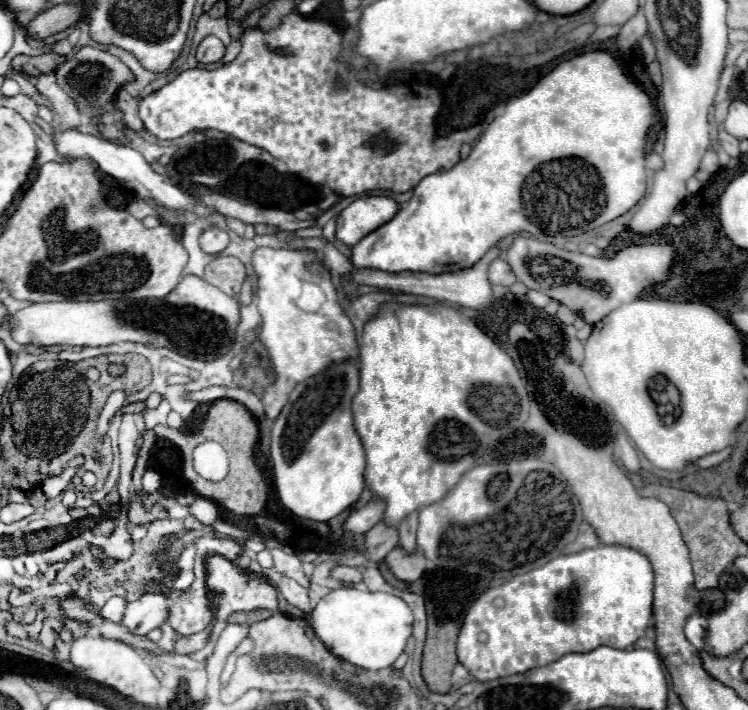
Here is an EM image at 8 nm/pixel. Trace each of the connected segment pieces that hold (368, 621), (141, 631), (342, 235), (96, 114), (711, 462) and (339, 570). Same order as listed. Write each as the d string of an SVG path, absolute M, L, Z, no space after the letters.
M340 588L332 590L316 604L316 608L308 614L308 622L332 654L342 656L364 670L378 672L388 668L404 652L412 634L414 618L410 606L394 594Z
M144 594L140 600L130 602L126 606L120 624L126 626L128 632L136 636L144 636L166 622L166 610L168 610L168 602L164 594Z
M362 196L344 208L336 218L336 238L354 246L366 234L394 218L398 204L390 196Z
M84 46L80 48L76 54L68 56L64 64L60 64L56 68L56 80L60 84L60 88L76 102L76 108L94 124L100 126L104 138L114 140L120 138L120 122L122 122L122 114L118 110L114 110L112 102L114 102L114 92L128 80L132 80L132 72L112 54L98 50L98 48L90 48Z
M724 448L724 450L720 450L720 452L714 452L714 454L708 454L708 456L704 456L704 458L698 458L696 462L694 462L694 466L696 468L712 468L712 466L718 466L722 460L726 460L728 456L732 454L732 448Z
M336 566L332 570L332 578L340 580L340 582L344 582L348 586L354 586L354 584L358 584L362 580L362 574L360 574L358 568L352 568L352 566Z

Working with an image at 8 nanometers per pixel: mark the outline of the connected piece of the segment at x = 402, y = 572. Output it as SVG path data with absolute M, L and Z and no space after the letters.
M394 548L388 556L386 556L386 564L390 568L390 572L404 582L416 582L418 578L422 578L424 574L424 566L426 566L426 558L418 552L418 554L406 554L402 552L402 548Z

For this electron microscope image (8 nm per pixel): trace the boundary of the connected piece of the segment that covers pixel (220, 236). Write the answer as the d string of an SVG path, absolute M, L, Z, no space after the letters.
M210 228L210 230L206 230L200 236L200 244L202 244L204 252L208 252L208 254L220 254L226 248L226 244L228 244L228 234L224 230Z

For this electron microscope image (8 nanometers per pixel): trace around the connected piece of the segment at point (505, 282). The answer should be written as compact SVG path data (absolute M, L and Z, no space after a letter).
M496 258L488 266L488 278L490 278L492 284L502 284L502 286L510 286L510 284L516 282L514 272L510 272L510 266L502 258Z

